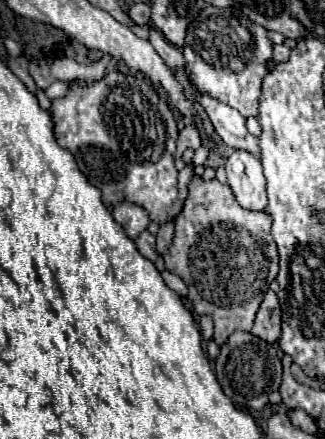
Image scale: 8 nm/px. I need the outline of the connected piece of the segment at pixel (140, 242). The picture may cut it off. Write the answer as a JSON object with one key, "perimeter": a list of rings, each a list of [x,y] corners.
{"perimeter":[[[146,230],[146,232],[142,232],[136,240],[136,248],[138,248],[138,252],[142,252],[142,256],[146,256],[148,260],[156,260],[158,258],[158,252],[156,252],[156,238]]]}

